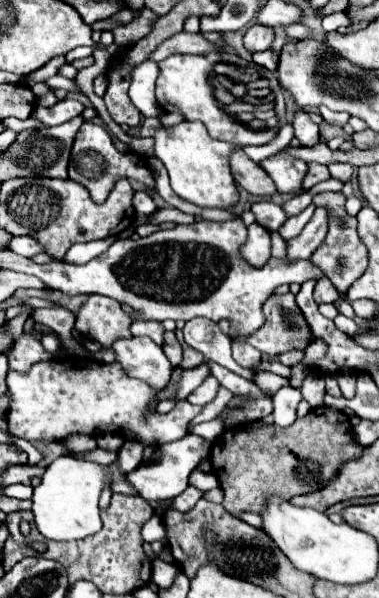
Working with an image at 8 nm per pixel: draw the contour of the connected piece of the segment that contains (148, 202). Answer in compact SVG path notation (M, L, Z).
M138 191L134 195L134 209L140 215L152 215L156 211L156 203L152 201L152 197L146 191Z

